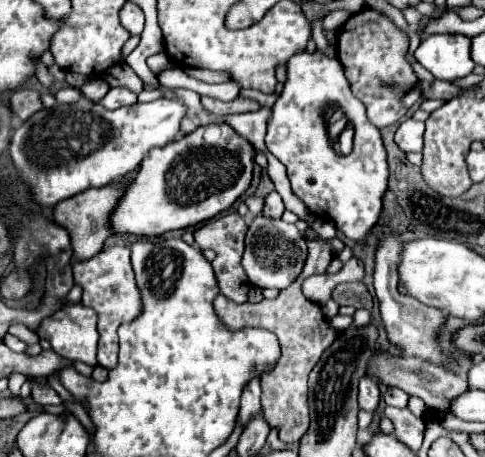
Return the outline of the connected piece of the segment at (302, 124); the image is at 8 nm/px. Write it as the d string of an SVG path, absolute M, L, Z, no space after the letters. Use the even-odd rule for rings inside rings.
M302 52L300 56L292 56L288 62L288 80L284 84L284 90L276 104L272 106L272 116L268 120L268 132L266 132L266 150L274 154L288 170L288 178L292 184L292 192L310 208L316 216L328 216L336 228L352 242L364 244L374 224L380 220L382 214L382 198L388 190L388 162L386 162L386 148L382 144L380 130L374 128L368 118L364 104L350 92L350 84L342 72L342 64L338 60L326 58L324 54L308 54ZM332 106L338 106L348 122L354 128L354 150L350 156L340 156L334 152L330 136L328 136L328 124L324 122L324 112Z

